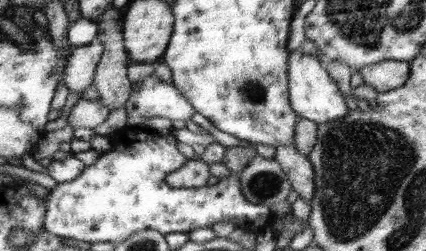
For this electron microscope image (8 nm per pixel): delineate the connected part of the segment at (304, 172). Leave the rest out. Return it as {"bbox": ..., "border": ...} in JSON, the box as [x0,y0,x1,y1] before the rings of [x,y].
{"bbox":[274,142,315,203],"border":[[[295,142],[276,146],[274,161],[279,163],[281,170],[287,175],[292,189],[303,196],[305,202],[311,203],[315,193],[314,170],[309,159],[299,153],[295,148]]]}

